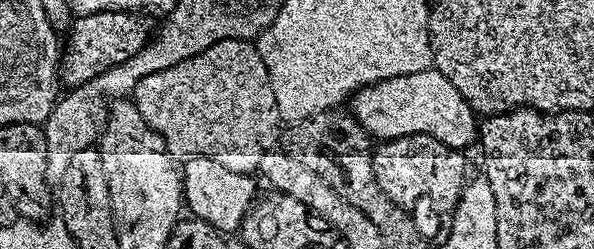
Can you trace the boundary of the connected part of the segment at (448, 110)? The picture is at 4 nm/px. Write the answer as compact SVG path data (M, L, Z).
M435 68L406 76L394 76L372 86L361 86L351 95L350 113L376 140L401 138L407 134L429 134L454 150L463 151L477 141L478 118L466 100Z

